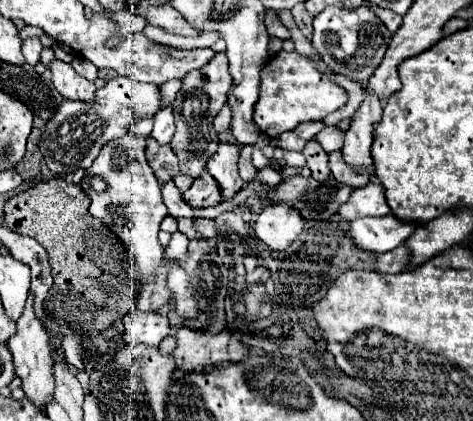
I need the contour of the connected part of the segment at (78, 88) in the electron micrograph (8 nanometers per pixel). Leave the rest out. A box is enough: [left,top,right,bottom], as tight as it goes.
[50,59,96,101]

